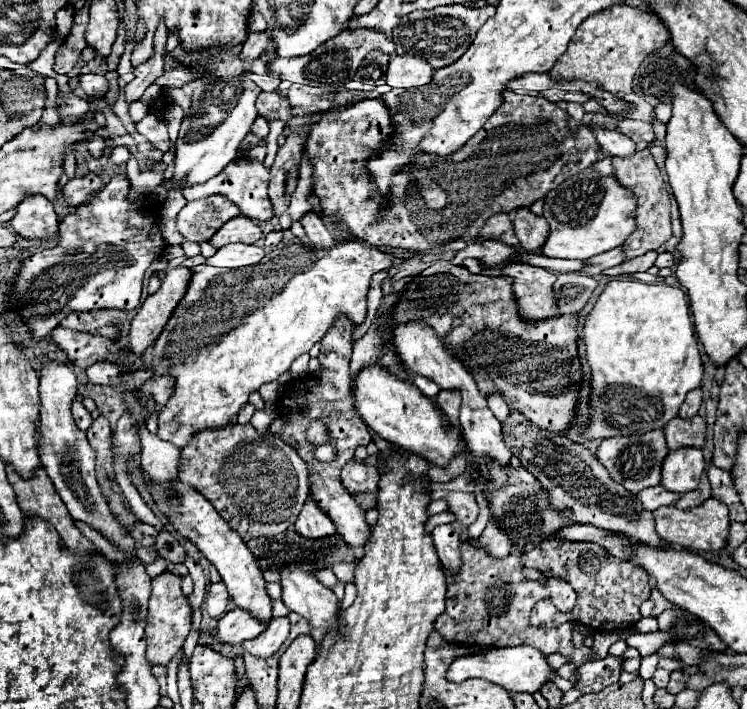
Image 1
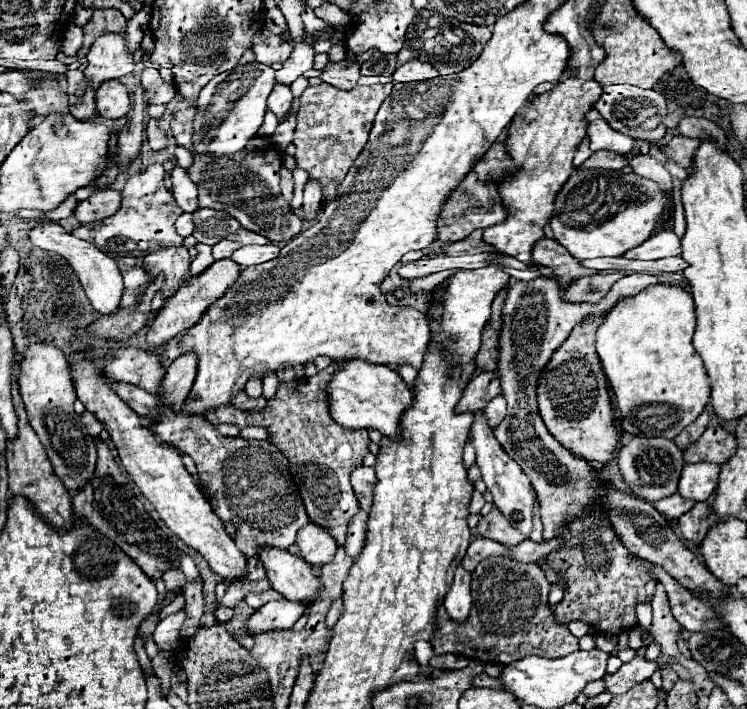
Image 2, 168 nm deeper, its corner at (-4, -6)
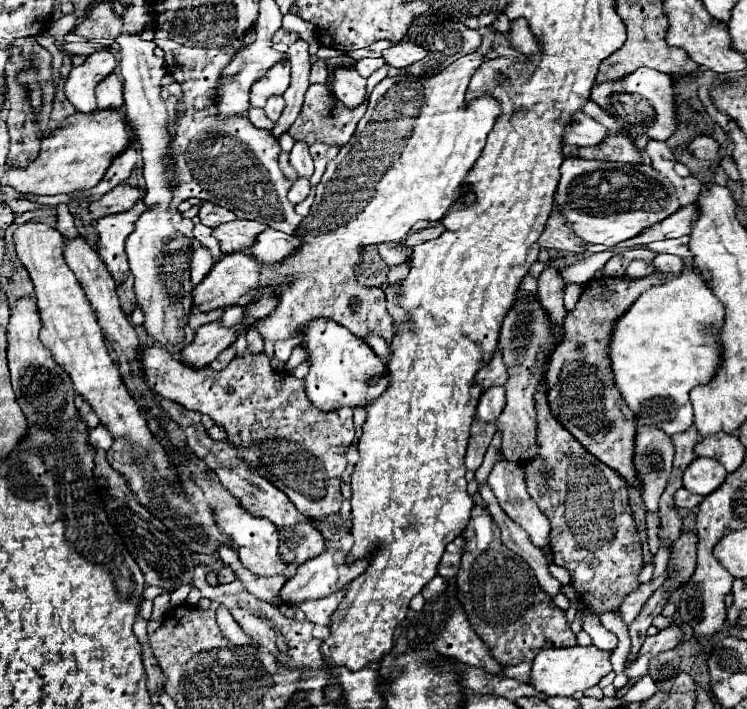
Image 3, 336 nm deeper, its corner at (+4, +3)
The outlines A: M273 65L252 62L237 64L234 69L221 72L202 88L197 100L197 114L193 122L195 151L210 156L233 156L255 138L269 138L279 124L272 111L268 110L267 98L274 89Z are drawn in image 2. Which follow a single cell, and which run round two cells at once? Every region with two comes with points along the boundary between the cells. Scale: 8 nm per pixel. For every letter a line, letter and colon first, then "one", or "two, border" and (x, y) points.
A: two, border (268, 110), (263, 115), (262, 123), (256, 133), (257, 137)

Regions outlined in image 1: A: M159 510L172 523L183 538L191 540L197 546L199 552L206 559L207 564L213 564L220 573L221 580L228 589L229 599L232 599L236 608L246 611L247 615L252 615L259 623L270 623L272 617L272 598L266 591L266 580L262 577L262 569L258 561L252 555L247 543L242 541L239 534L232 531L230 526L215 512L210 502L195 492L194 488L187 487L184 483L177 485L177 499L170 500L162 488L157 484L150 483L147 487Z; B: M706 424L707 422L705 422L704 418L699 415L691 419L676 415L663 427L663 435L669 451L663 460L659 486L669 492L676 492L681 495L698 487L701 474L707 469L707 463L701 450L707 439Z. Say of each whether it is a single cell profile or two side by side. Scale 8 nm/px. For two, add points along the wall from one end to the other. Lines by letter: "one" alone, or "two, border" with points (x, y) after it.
A: one
B: two, border (701, 448), (683, 446), (669, 450)

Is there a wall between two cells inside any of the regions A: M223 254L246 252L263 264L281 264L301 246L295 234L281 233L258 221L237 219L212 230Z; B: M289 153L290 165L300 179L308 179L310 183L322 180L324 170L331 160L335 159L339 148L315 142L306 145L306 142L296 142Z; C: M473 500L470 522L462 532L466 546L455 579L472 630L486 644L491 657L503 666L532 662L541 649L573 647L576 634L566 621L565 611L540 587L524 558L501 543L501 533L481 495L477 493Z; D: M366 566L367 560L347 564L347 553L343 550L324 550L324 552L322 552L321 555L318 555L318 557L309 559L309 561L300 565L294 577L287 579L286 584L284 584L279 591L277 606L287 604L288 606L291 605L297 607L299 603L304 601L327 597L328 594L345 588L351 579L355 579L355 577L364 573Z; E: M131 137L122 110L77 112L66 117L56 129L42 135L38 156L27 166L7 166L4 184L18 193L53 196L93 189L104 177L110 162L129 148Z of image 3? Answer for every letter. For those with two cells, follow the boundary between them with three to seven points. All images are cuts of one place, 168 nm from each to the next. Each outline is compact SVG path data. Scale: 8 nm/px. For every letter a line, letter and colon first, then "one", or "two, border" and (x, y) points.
A: two, border (266, 228), (255, 237), (245, 251)
B: two, border (309, 146), (308, 152), (314, 166), (310, 179)
C: one
D: one
E: one

